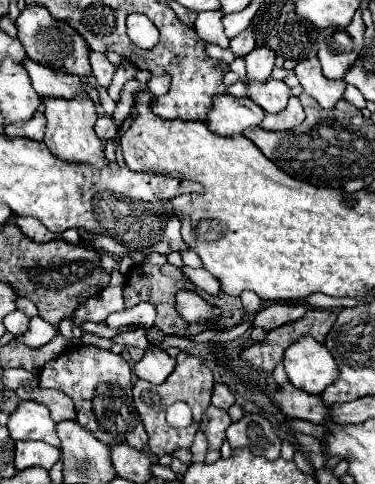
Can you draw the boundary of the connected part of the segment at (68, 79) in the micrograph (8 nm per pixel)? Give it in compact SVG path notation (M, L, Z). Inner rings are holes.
M23 60L21 62L25 66L25 70L29 72L29 78L33 82L33 88L39 96L75 96L75 94L81 94L83 90L87 90L87 94L91 96L91 100L95 104L99 104L99 96L97 96L97 90L83 84L79 80L79 76L69 76L69 74L63 74L63 72L57 72L57 70L51 70L51 68L45 68L37 62L31 62L31 60Z

